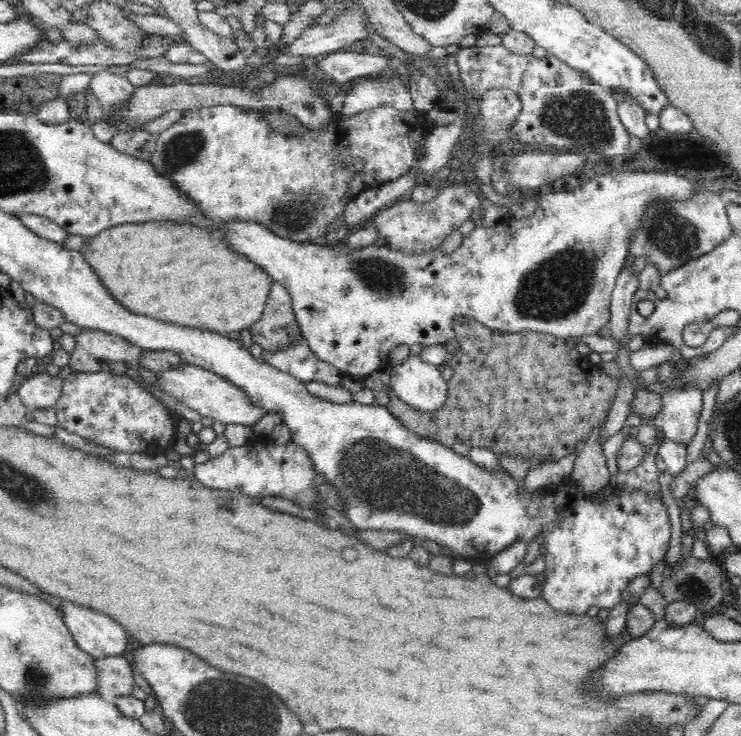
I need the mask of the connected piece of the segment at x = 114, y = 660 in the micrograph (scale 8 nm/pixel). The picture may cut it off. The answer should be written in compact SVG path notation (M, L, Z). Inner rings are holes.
M123 655L95 659L101 696L113 700L122 695L130 695L135 685L130 662Z

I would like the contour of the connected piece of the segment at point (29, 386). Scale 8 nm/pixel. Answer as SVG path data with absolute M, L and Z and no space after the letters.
M35 371L31 376L23 378L16 393L32 413L36 409L54 406L61 386L62 374L58 376Z

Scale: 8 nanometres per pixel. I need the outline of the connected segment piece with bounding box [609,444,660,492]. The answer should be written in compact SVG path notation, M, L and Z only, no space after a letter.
M650 446L644 462L638 464L630 470L619 469L616 474L611 475L609 483L615 487L627 487L636 489L646 489L660 492L658 483L659 470L654 466L654 456L658 454L658 446Z

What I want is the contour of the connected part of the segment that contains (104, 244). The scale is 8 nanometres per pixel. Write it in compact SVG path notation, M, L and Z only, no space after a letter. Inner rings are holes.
M152 219L113 226L94 237L88 237L86 251L82 253L112 294L132 312L225 336L230 332L249 330L262 319L275 283L272 275L259 262L234 248L230 238L231 234L220 228L212 230L196 227L189 222Z

